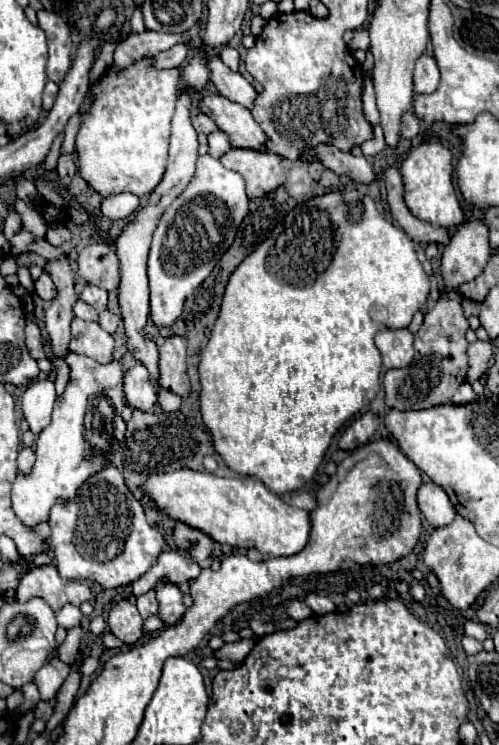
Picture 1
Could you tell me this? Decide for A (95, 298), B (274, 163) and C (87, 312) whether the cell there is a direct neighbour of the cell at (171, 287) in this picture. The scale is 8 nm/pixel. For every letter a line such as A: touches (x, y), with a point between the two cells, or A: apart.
A: apart
B: touches (238, 173)
C: apart

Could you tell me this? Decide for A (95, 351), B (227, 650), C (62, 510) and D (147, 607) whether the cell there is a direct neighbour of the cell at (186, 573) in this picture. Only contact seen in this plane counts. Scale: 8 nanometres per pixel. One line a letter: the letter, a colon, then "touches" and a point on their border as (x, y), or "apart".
A: apart
B: apart
C: touches (148, 570)
D: touches (146, 592)

